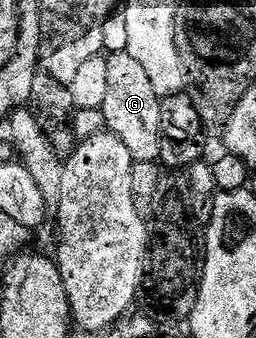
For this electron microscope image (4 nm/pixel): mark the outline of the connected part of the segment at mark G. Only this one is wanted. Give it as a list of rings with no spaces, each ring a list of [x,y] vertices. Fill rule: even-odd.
[[[116,51],[106,56],[107,64],[109,65],[109,93],[105,93],[105,105],[101,108],[105,121],[107,122],[106,130],[117,136],[121,141],[125,141],[125,149],[129,149],[129,153],[135,158],[136,163],[154,163],[159,157],[159,146],[163,140],[163,134],[161,133],[161,97],[157,93],[157,89],[153,89],[153,81],[149,81],[149,77],[145,73],[145,69],[129,52]]]

